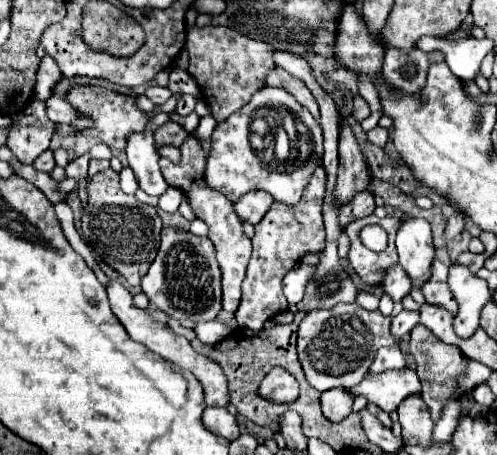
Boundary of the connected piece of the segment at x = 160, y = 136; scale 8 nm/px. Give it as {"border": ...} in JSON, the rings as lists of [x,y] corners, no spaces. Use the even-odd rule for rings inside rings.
{"border":[[[169,121],[169,123],[163,123],[161,127],[157,127],[153,131],[153,137],[155,137],[155,147],[161,149],[165,145],[173,145],[173,147],[181,147],[181,143],[187,139],[187,131],[175,123],[175,121]]]}

